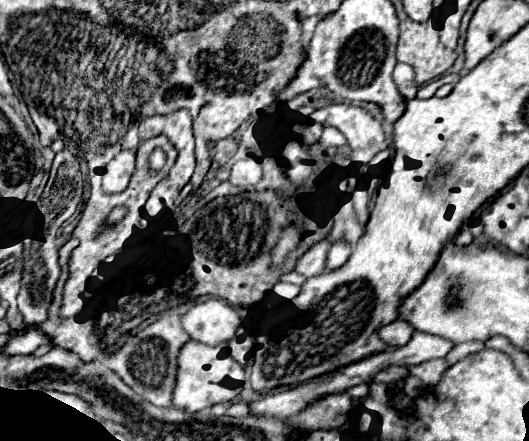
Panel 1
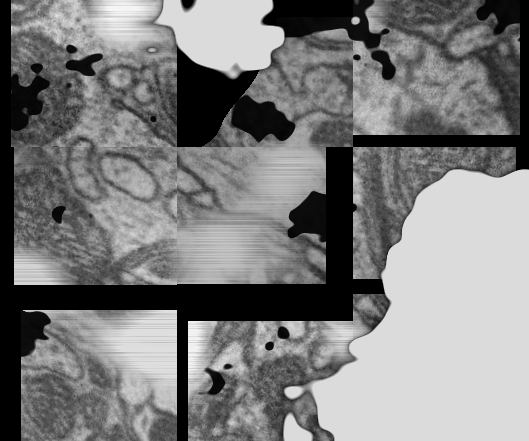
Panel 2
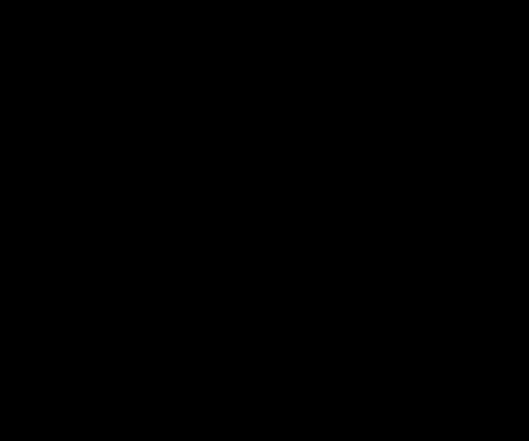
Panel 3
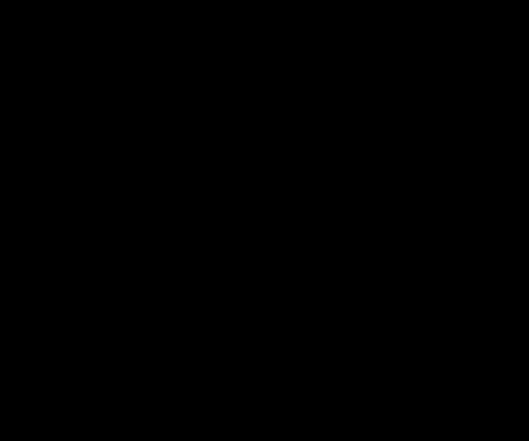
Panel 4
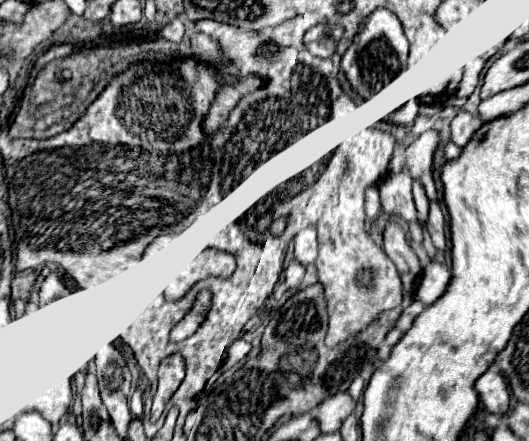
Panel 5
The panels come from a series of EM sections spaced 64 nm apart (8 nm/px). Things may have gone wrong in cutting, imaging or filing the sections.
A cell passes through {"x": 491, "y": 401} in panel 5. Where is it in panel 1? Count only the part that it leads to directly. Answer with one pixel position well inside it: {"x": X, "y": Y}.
{"x": 395, "y": 332}

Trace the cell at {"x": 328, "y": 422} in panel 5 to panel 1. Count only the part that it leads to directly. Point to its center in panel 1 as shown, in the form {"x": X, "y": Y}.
{"x": 215, "y": 321}

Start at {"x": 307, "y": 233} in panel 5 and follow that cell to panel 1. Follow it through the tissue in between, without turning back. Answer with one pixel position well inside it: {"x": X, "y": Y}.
{"x": 352, "y": 56}

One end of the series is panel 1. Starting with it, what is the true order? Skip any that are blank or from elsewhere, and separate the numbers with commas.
1, 2, 5

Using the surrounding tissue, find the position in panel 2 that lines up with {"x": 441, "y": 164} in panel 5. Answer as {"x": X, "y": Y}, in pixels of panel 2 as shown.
{"x": 224, "y": 205}

